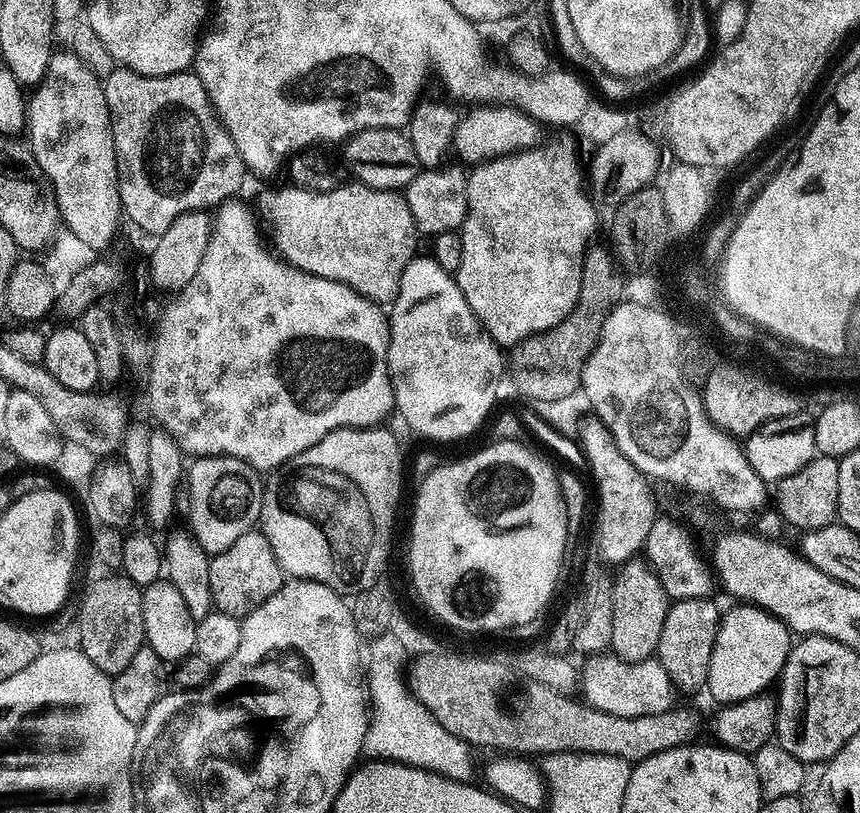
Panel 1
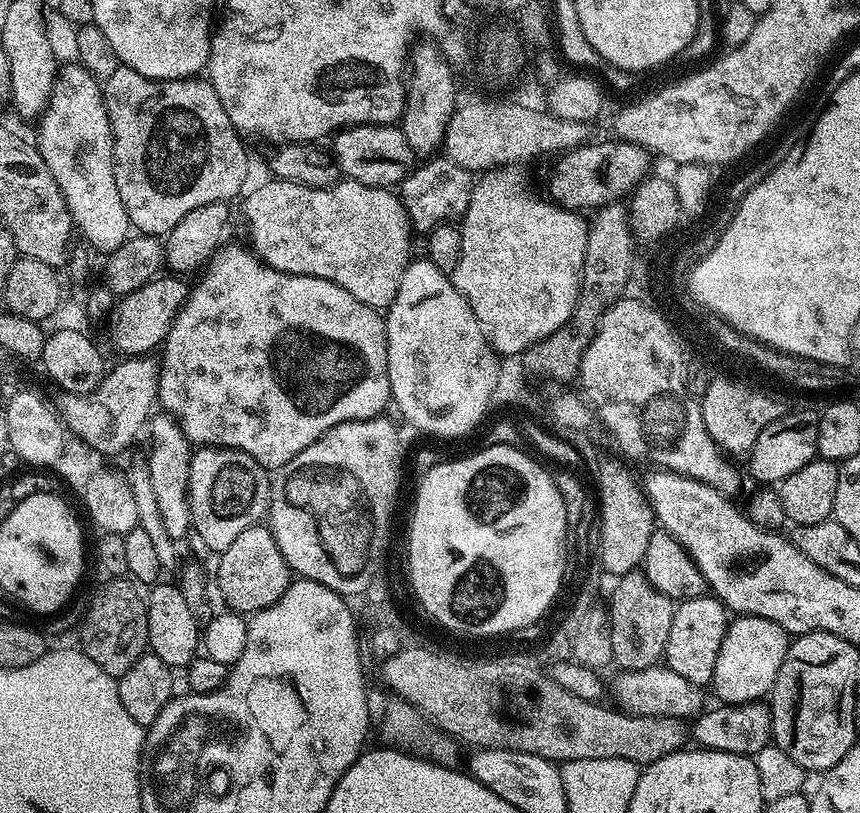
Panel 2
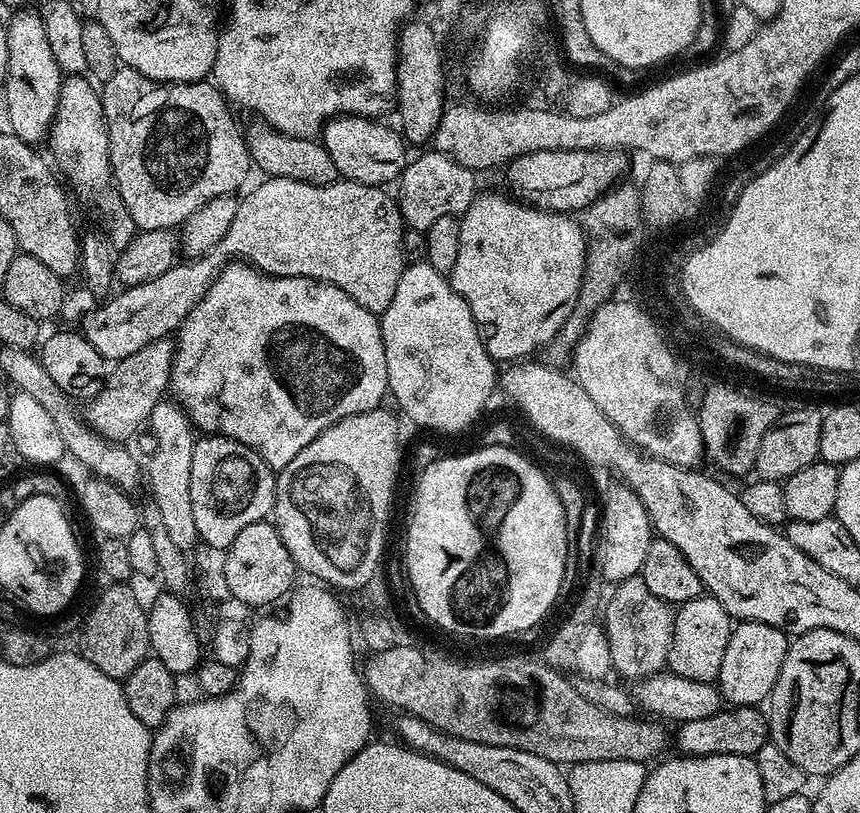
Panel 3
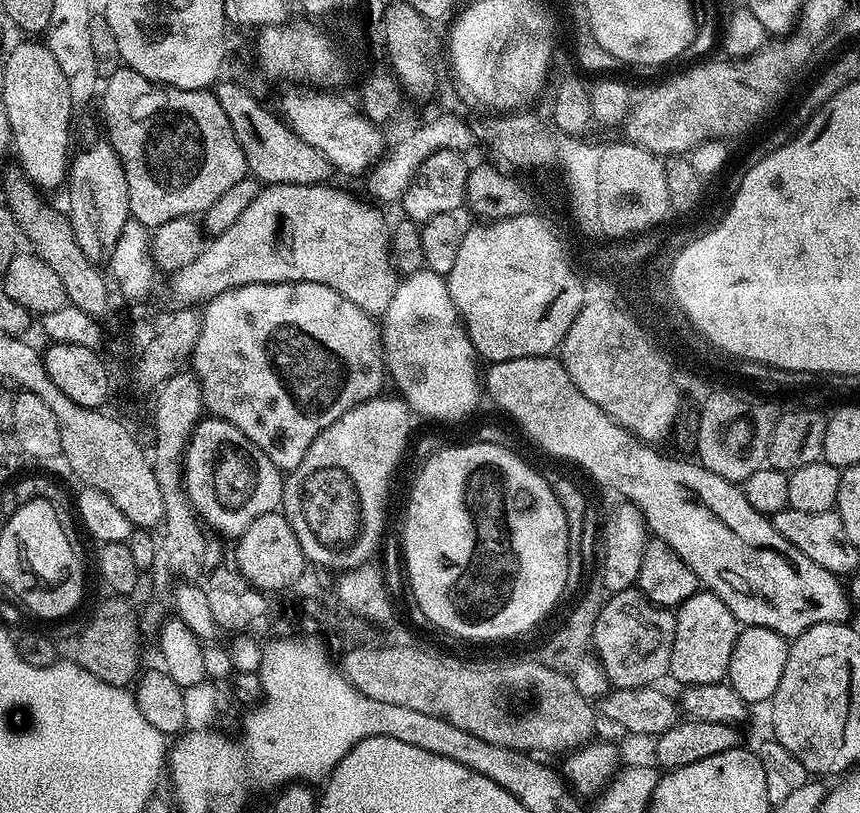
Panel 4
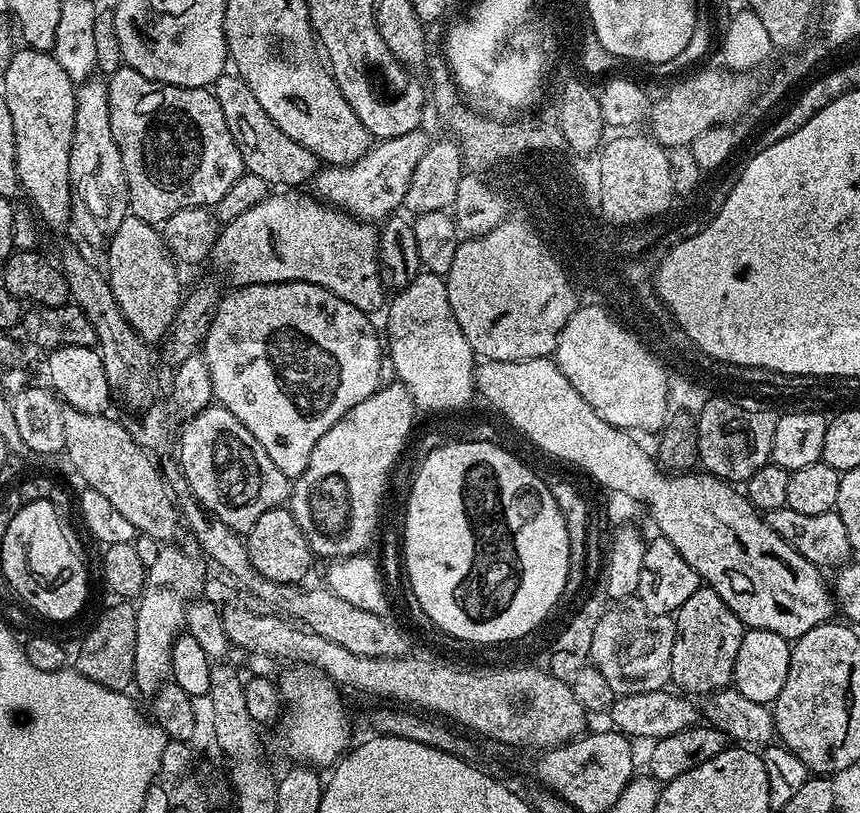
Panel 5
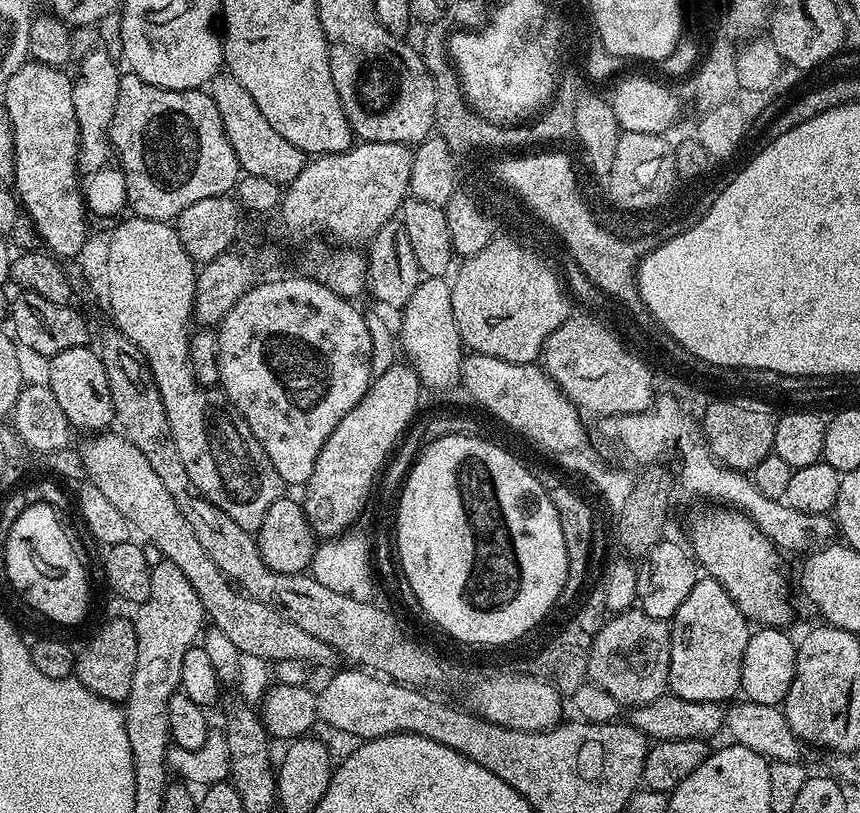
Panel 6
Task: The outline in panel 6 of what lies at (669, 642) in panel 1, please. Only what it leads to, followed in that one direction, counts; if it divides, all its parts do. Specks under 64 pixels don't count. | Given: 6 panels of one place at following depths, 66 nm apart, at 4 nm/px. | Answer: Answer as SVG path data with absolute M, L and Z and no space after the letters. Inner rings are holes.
M697 579L694 590L686 594L686 602L682 602L672 616L670 627L672 645L668 687L671 695L690 702L723 705L731 701L731 696L740 692L742 654L746 654L746 642L750 635L750 622L742 610L738 610L734 598L726 594L717 580Z

